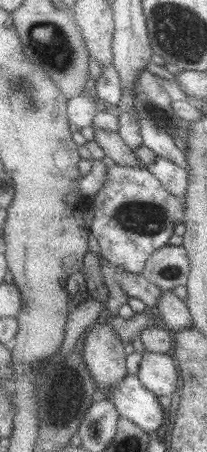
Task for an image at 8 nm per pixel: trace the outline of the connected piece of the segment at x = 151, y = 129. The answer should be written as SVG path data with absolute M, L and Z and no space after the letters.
M139 118L139 130L141 131L143 144L150 147L157 156L176 162L186 172L190 170L187 155L184 155L184 152L176 147L173 136L145 118Z

